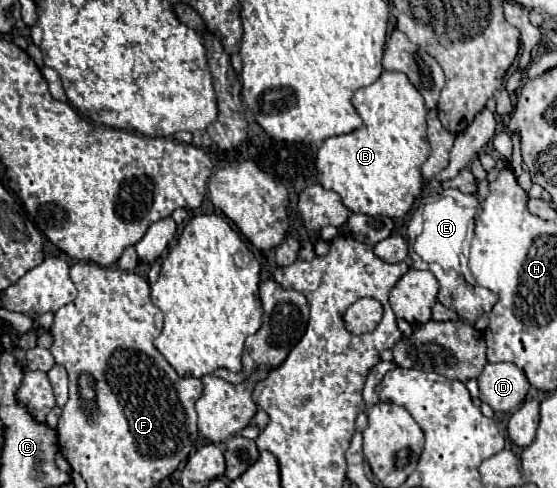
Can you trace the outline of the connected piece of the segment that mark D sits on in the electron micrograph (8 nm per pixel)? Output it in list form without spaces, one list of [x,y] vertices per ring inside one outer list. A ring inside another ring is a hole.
[[[488,363],[478,377],[478,387],[482,401],[494,411],[508,413],[524,403],[530,383],[514,363]]]

